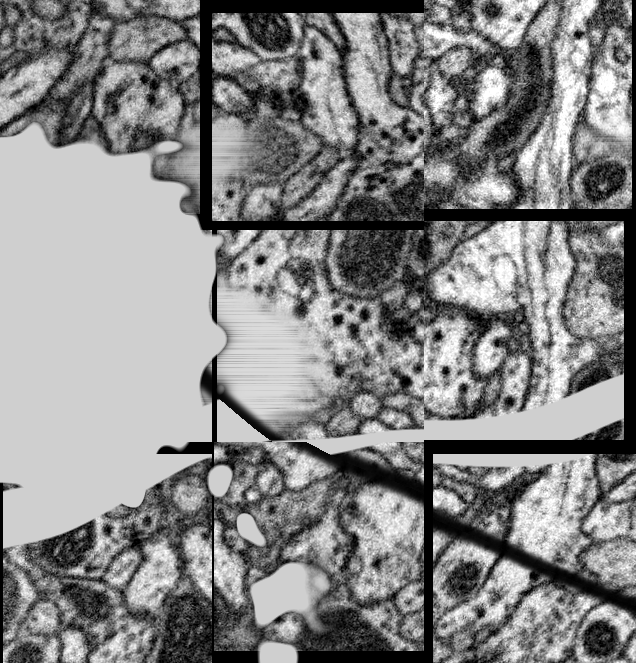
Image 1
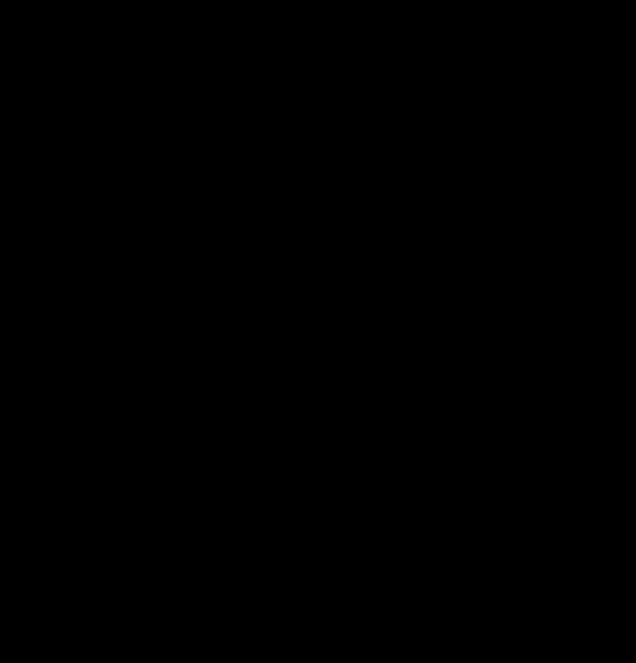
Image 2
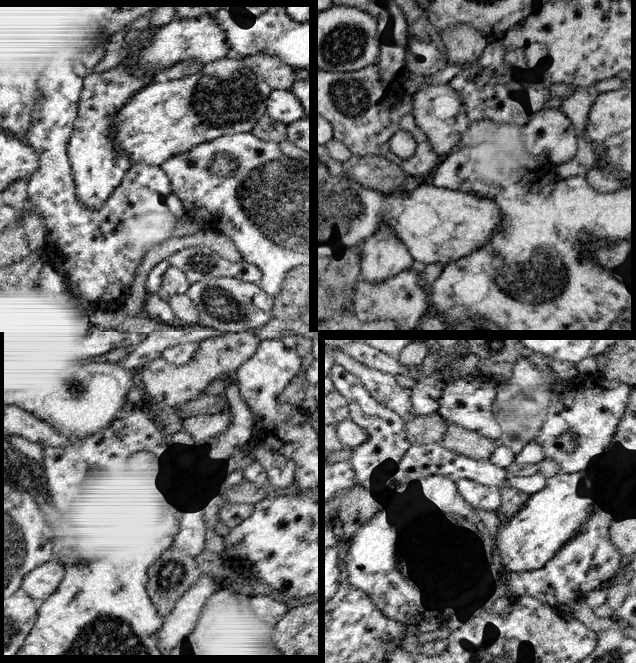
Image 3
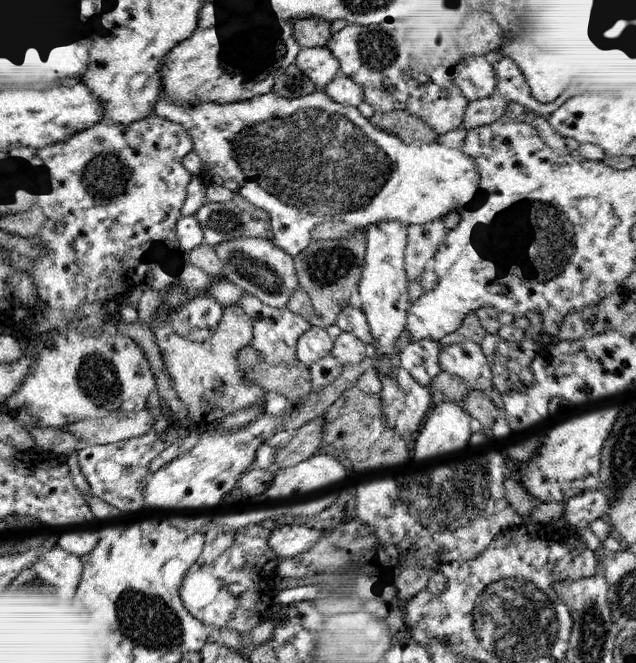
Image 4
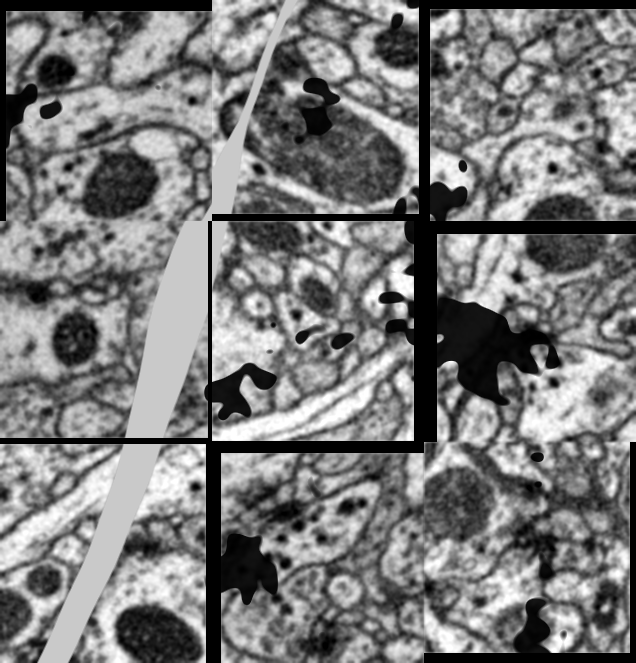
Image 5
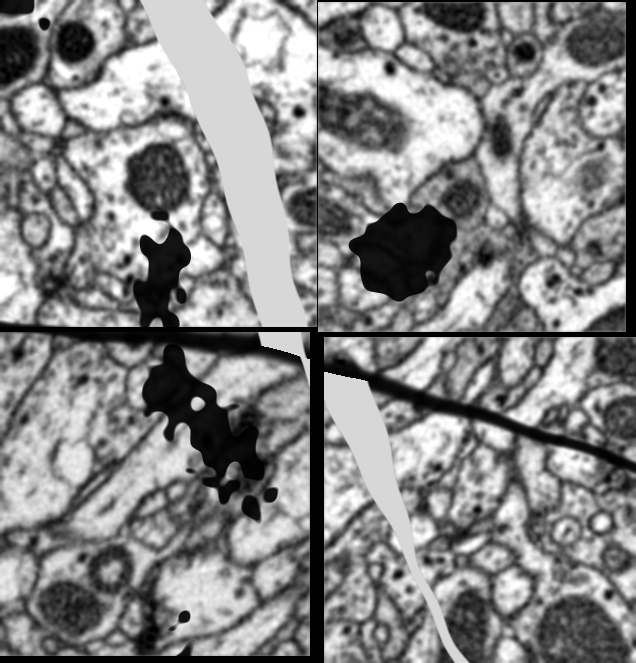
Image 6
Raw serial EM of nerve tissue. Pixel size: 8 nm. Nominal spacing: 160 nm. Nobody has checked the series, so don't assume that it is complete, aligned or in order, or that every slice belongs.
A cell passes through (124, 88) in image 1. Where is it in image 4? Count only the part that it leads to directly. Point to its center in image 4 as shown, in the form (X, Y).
(306, 162)

